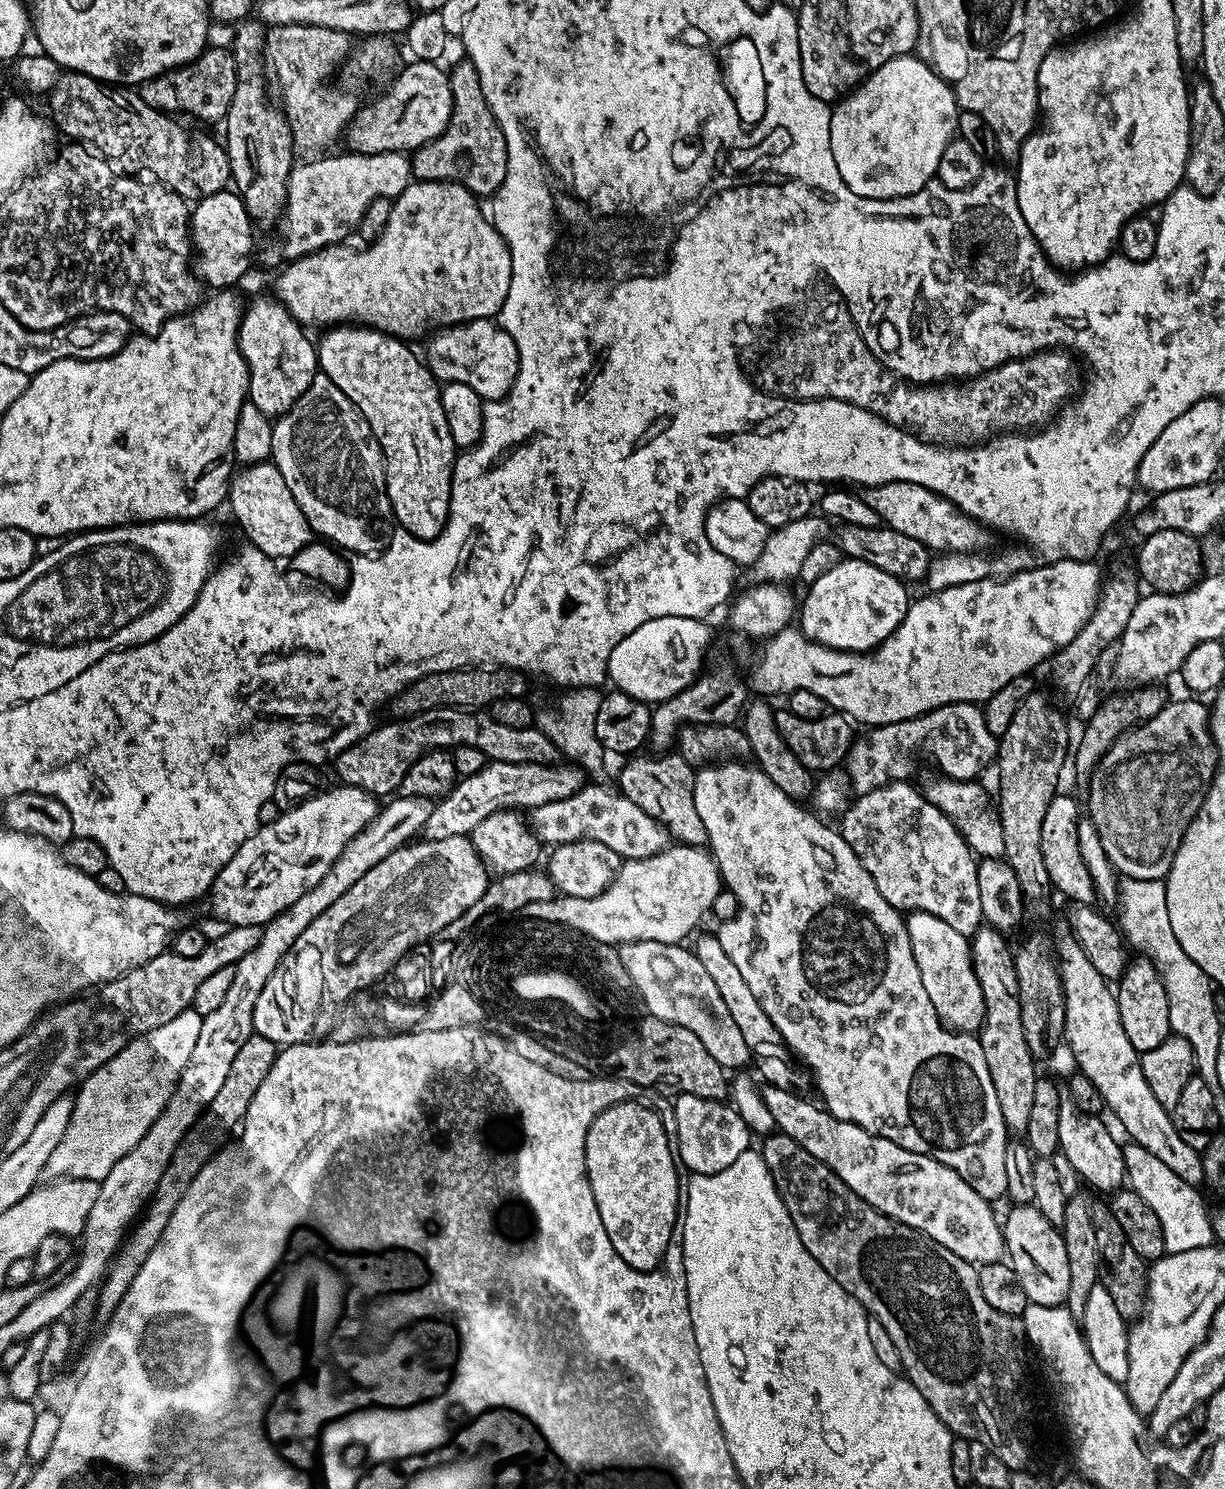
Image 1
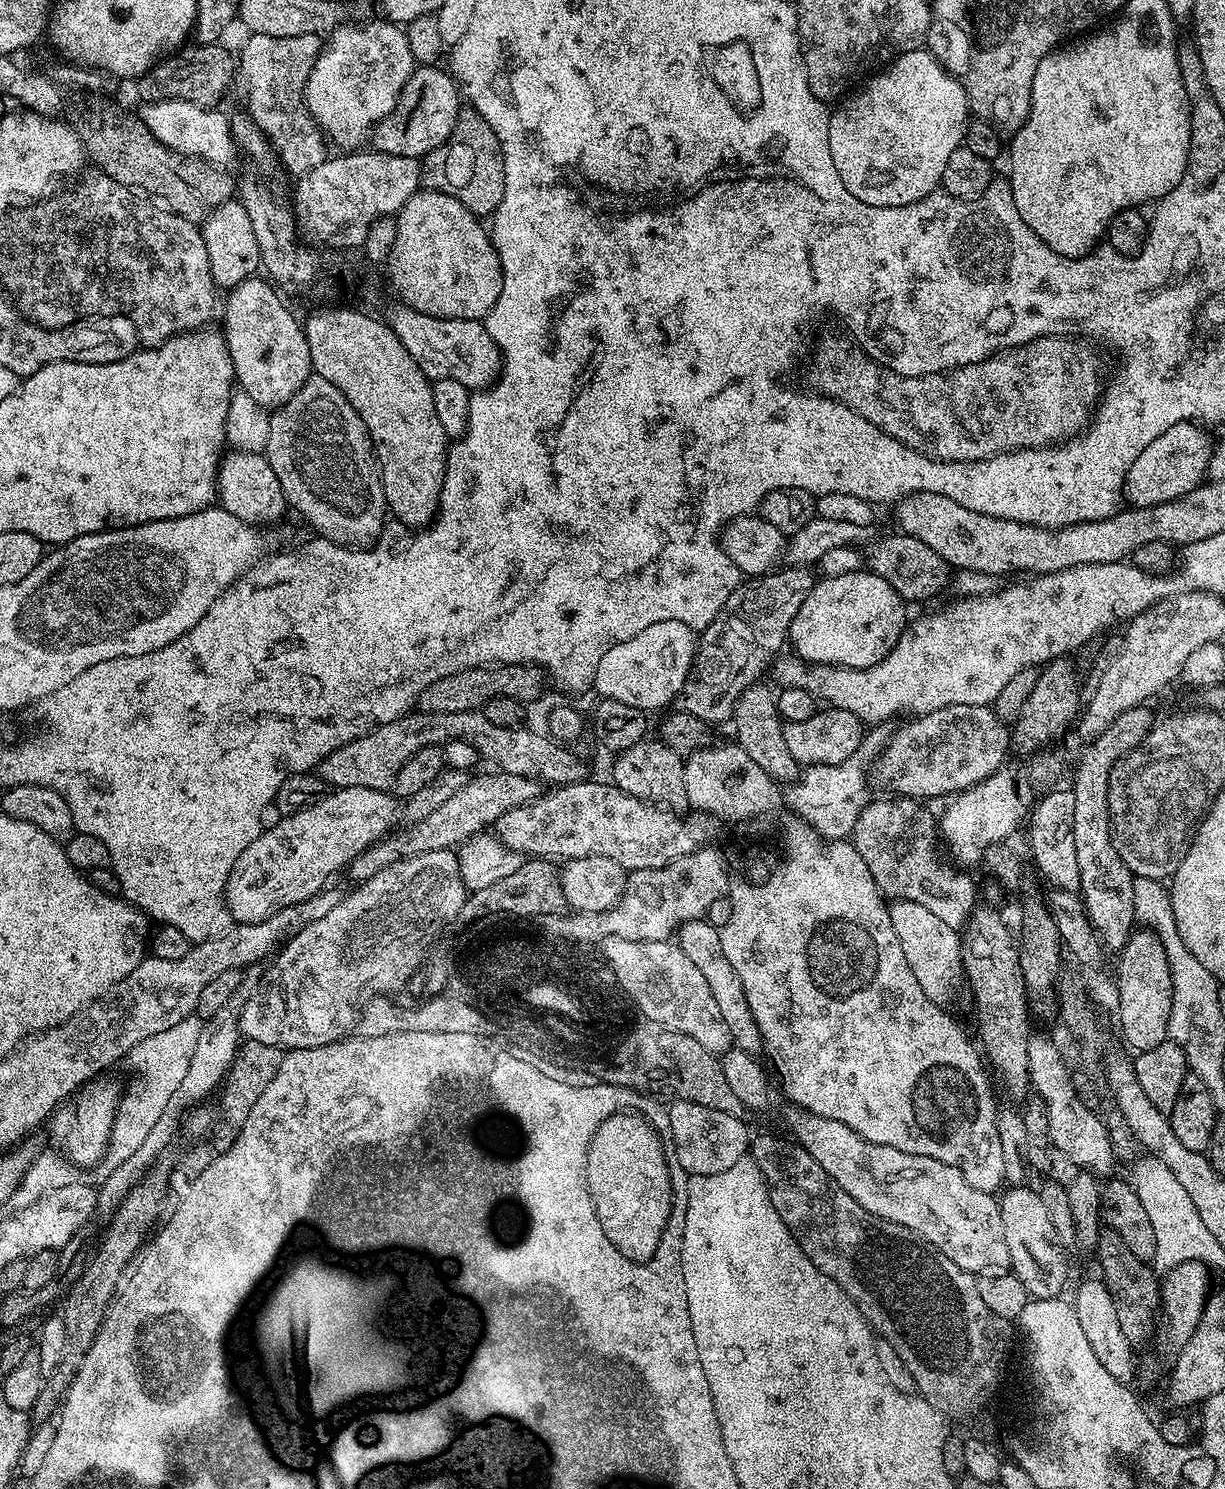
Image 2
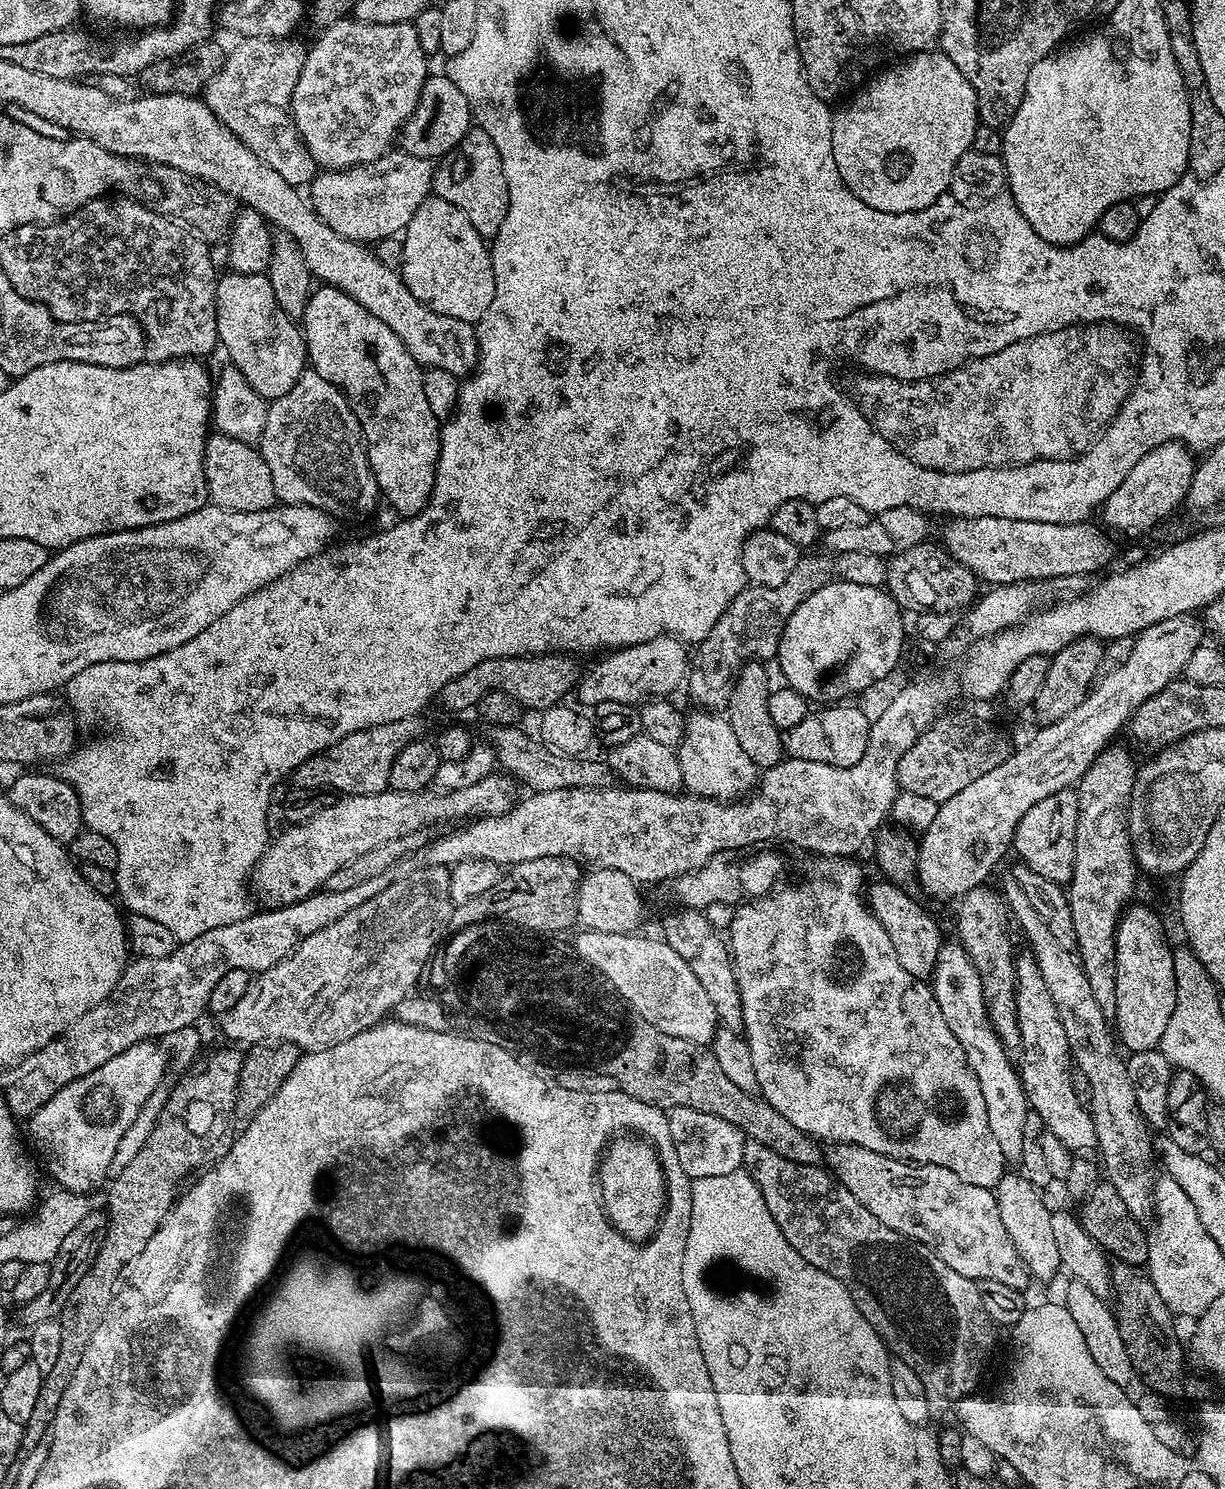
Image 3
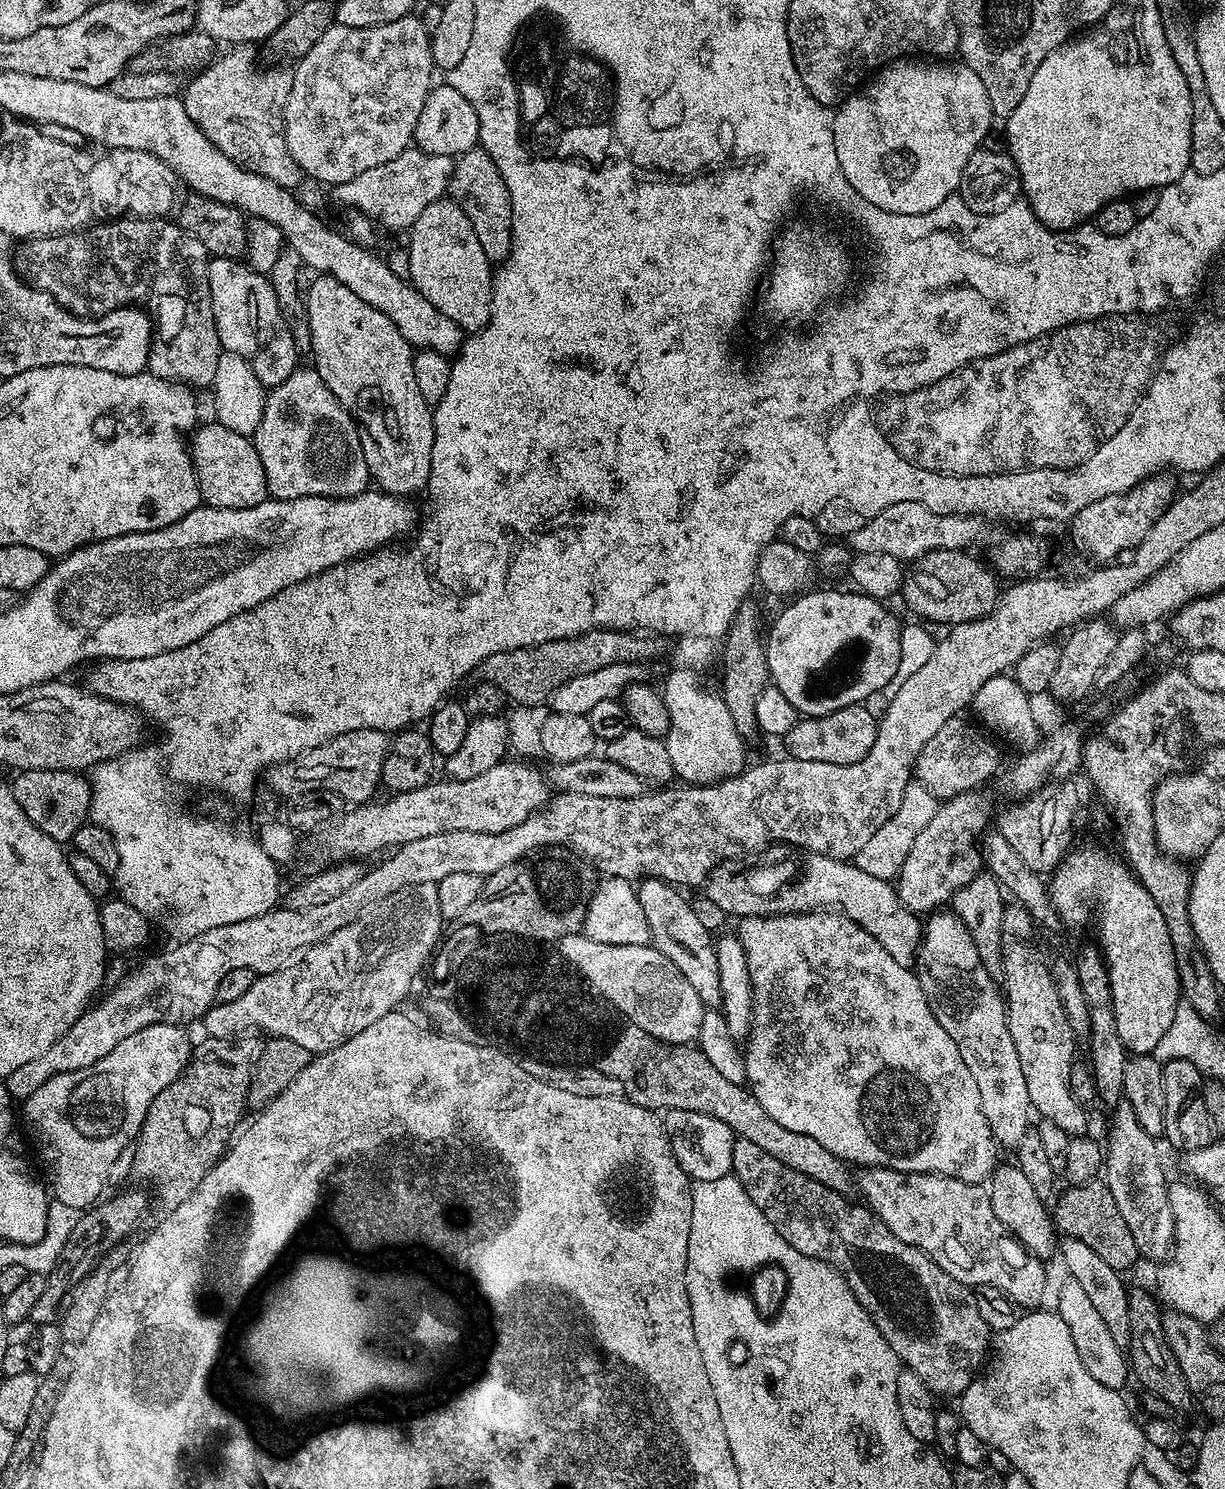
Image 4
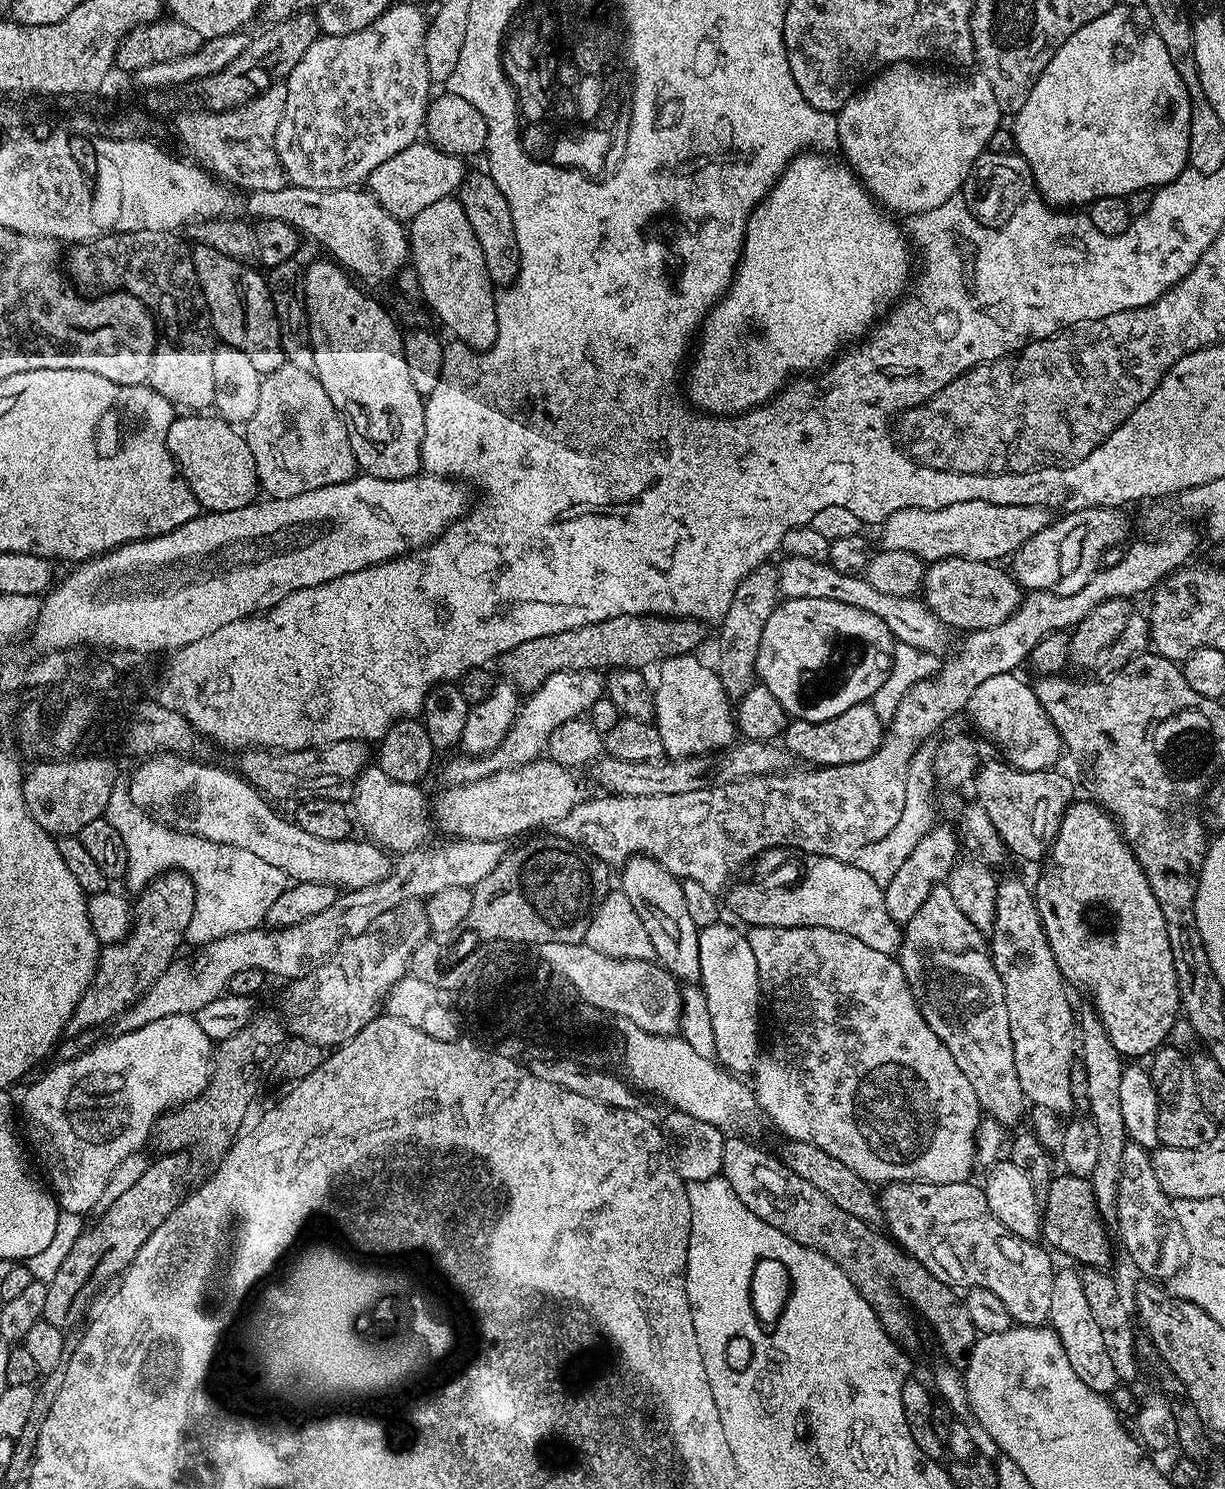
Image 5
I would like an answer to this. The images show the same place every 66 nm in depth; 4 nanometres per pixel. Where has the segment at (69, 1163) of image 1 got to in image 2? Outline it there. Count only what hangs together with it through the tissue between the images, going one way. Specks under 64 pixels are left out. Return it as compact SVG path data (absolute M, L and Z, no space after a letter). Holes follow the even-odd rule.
M193 1014L177 1025L144 1039L129 1053L128 1063L138 1070L138 1074L130 1082L130 1091L127 1089L121 1095L121 1102L116 1110L115 1126L112 1127L104 1159L109 1171L117 1169L142 1146L143 1140L150 1134L151 1127L161 1118L167 1103L183 1081L187 1067L190 1066L203 1025L203 1021Z

